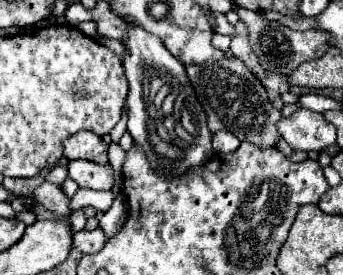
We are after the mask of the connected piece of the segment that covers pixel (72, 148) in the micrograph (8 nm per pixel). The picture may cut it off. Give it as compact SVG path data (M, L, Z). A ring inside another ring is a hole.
M76 132L64 142L64 156L68 160L86 158L98 164L108 164L108 144L92 132Z

